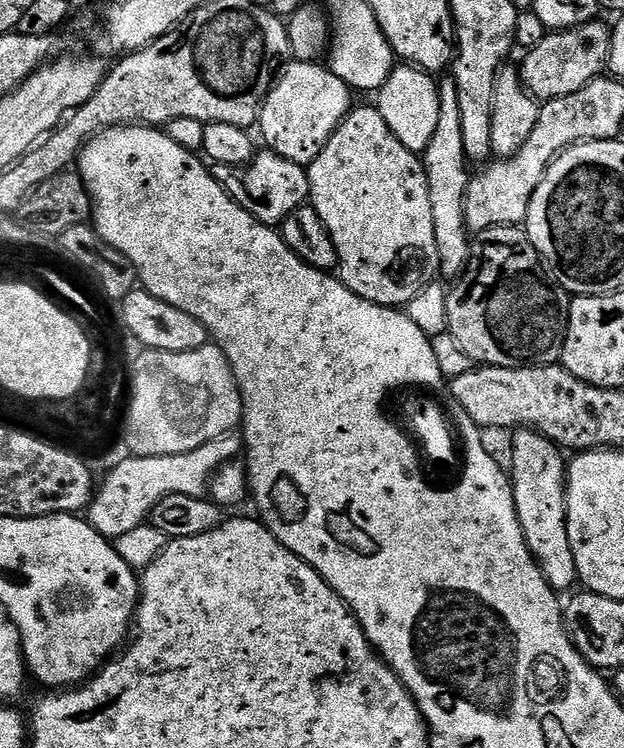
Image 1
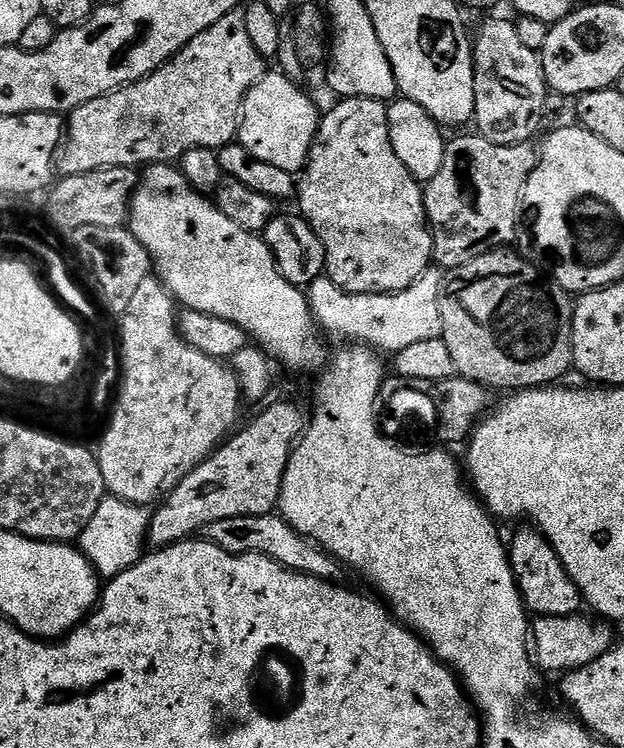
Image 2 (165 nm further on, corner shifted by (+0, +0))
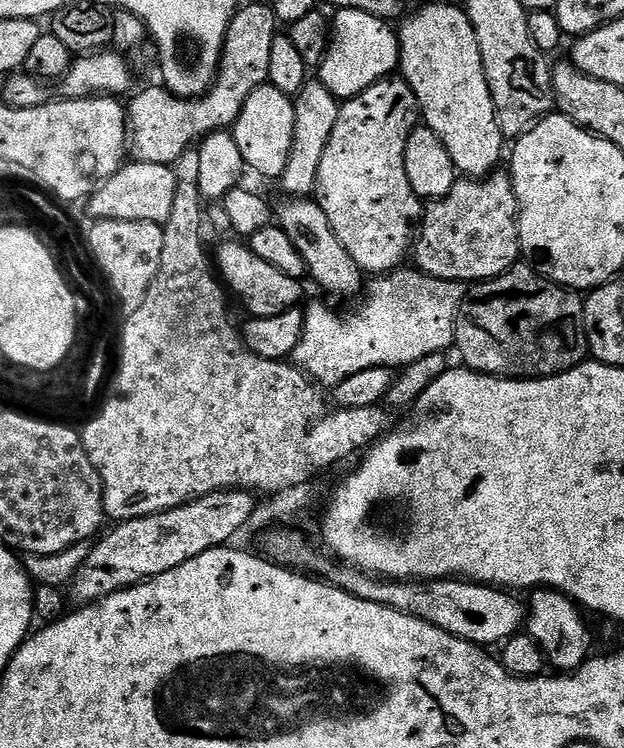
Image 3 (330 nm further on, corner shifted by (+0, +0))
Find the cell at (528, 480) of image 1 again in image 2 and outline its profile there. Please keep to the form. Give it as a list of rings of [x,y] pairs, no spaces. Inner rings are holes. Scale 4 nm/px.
[[[524,526],[521,532],[510,536],[507,545],[508,561],[516,579],[520,596],[529,613],[536,616],[574,616],[581,611],[582,597],[578,586],[570,578],[566,566],[562,566],[562,558],[550,546],[550,542],[540,531],[532,526]]]

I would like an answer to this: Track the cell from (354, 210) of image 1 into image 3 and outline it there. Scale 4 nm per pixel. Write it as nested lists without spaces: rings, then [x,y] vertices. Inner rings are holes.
[[[403,78],[379,80],[362,94],[340,104],[340,113],[318,162],[314,199],[322,214],[326,214],[326,222],[346,254],[354,260],[361,273],[368,275],[369,272],[372,278],[380,278],[399,269],[396,267],[403,262],[404,255],[407,252],[409,255],[414,225],[422,216],[422,201],[414,194],[404,165],[404,146],[414,124],[412,112],[414,116],[416,111],[416,96]]]

